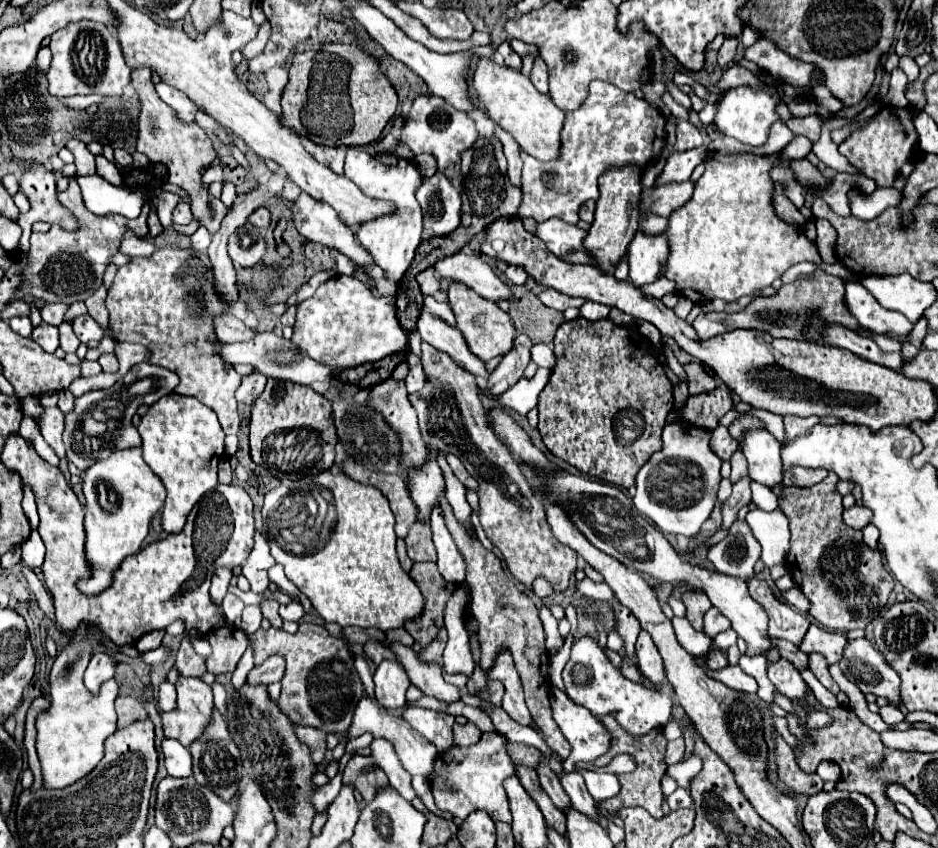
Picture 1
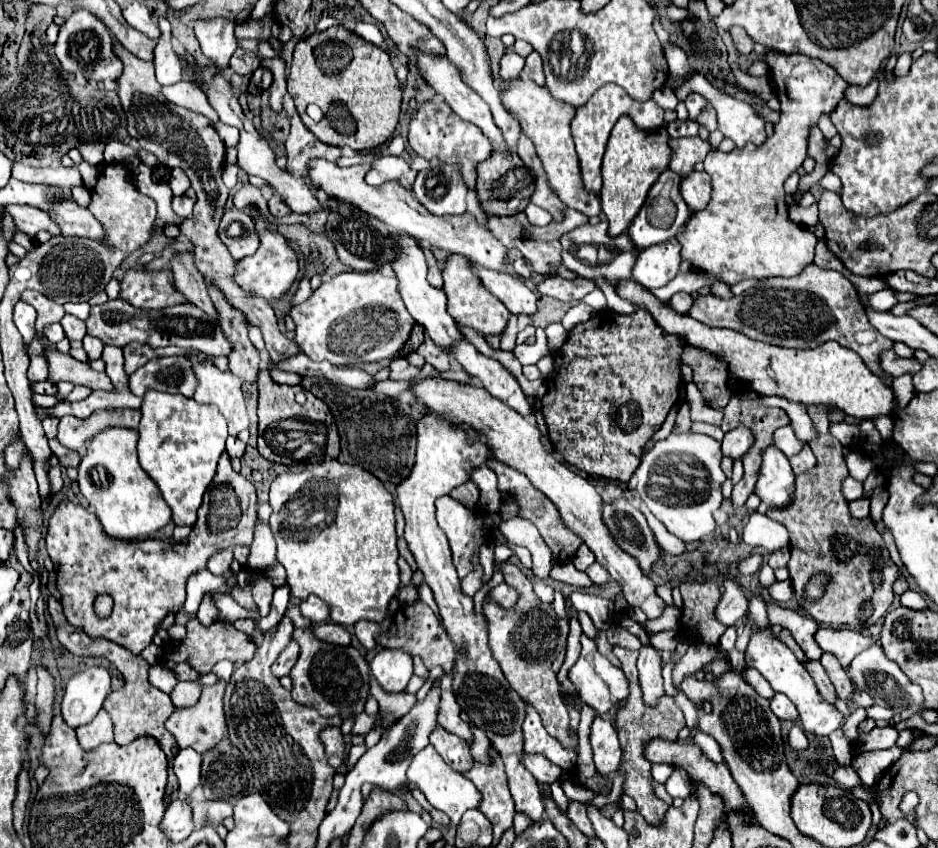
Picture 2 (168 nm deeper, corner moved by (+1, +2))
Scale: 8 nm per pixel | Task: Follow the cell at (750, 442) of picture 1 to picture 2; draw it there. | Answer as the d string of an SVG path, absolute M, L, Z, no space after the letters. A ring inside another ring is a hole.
M768 447L762 453L762 469L756 483L756 493L768 509L788 507L788 503L792 503L794 479L796 475L786 455L776 447Z

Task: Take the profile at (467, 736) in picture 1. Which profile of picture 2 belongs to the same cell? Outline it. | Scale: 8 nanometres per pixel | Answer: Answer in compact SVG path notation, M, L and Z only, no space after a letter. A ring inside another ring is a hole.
M472 727L472 733L474 733L474 745L472 745L472 757L478 761L478 763L490 763L490 741L486 737L484 731L480 731L478 727Z

